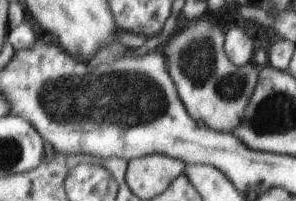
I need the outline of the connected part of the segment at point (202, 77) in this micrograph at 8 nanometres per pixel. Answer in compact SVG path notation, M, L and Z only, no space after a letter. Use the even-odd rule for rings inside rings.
M205 16L176 30L173 39L163 48L163 55L167 55L169 59L167 64L170 75L191 119L201 119L208 128L231 134L231 131L242 125L246 109L258 87L259 69L250 63L242 66L231 63L223 51L223 37L225 33L221 29L219 18Z

